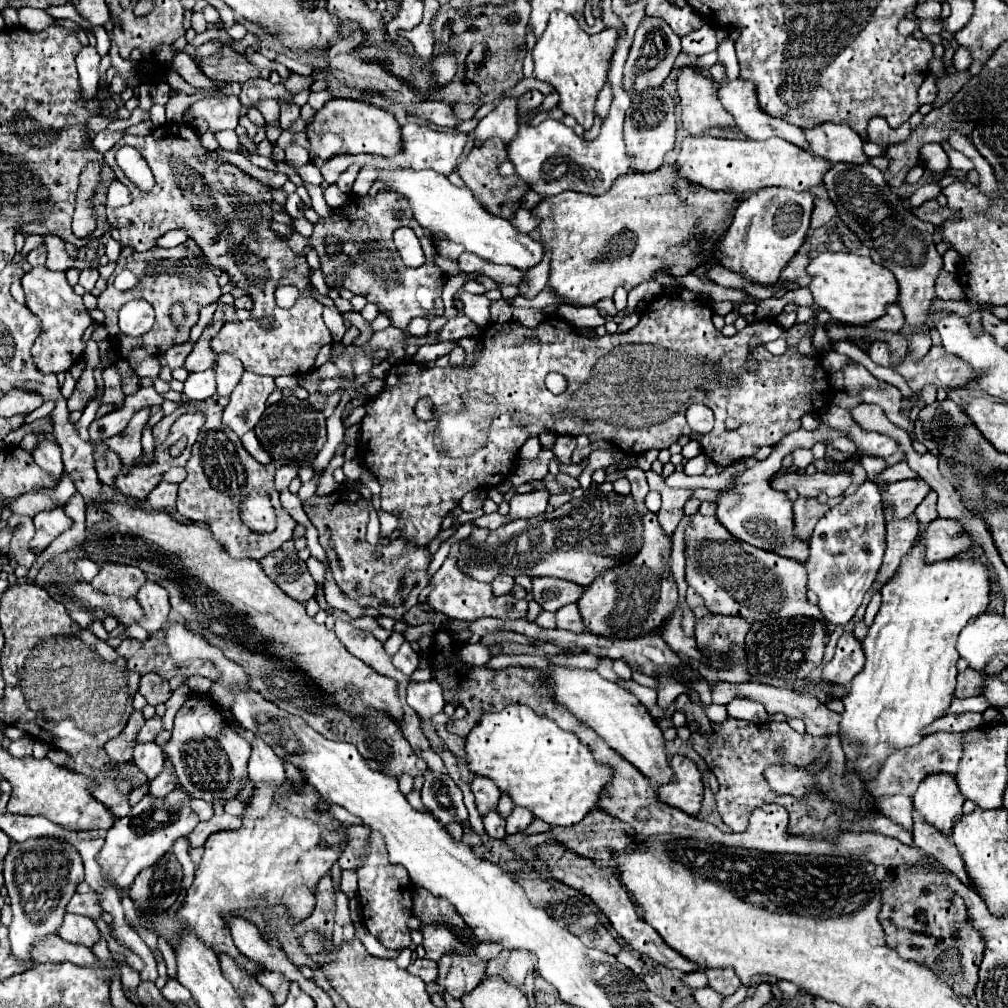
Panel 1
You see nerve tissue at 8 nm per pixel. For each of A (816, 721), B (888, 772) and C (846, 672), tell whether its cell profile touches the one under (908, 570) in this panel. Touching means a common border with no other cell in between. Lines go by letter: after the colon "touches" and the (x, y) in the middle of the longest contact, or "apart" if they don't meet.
A: touches (838, 724)
B: touches (902, 748)
C: touches (864, 662)

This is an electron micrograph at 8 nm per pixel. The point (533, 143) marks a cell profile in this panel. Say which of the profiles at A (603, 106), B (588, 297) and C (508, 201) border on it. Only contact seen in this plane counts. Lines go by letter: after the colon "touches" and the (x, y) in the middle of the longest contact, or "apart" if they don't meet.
A: touches (608, 111)
B: touches (588, 193)
C: touches (523, 180)

